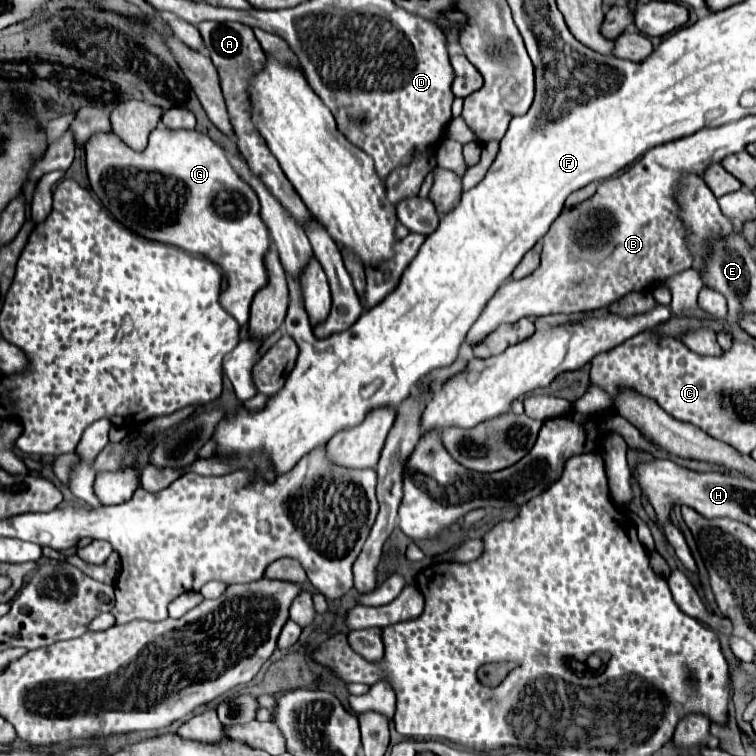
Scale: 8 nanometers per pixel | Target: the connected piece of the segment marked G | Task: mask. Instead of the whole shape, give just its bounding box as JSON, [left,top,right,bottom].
[86,125,270,325]

